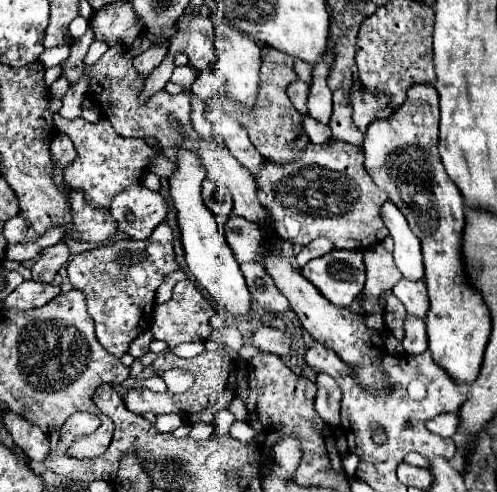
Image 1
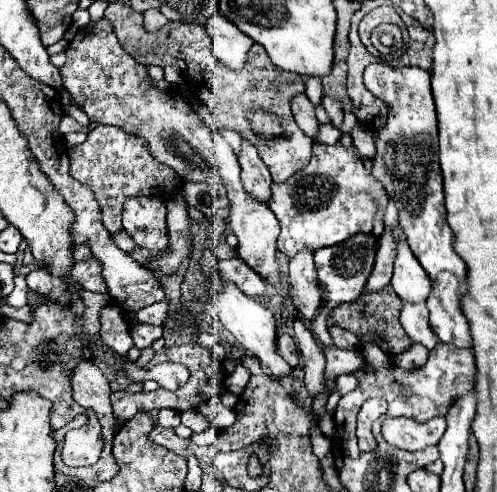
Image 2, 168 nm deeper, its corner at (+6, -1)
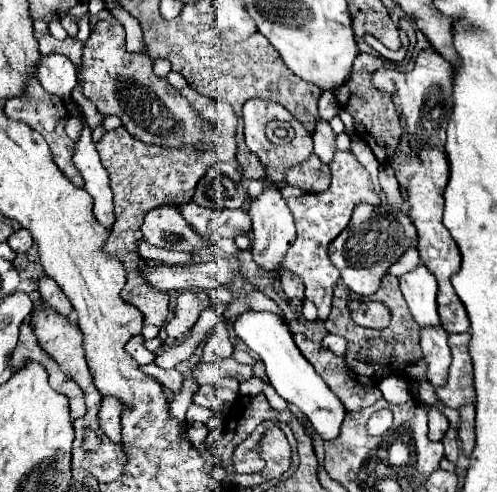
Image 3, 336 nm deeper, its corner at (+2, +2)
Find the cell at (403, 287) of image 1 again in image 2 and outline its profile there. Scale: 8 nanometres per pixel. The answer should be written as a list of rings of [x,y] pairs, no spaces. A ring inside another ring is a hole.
[[[404,304],[400,314],[400,324],[404,326],[412,342],[422,344],[426,350],[434,350],[440,344],[438,336],[430,328],[426,304]]]

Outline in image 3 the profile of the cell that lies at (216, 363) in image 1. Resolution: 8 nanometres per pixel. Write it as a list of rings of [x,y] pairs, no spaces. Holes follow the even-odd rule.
[[[104,397],[102,407],[100,407],[100,427],[112,441],[120,441],[120,419],[124,413],[124,403],[116,401],[116,397]]]

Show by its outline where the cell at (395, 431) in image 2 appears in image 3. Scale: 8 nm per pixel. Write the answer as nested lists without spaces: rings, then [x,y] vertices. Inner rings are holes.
[[[430,409],[430,431],[428,431],[430,441],[440,441],[446,431],[448,431],[448,419],[436,409]]]

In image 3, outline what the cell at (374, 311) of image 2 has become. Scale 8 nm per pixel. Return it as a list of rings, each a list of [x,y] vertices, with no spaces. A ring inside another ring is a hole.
[[[382,277],[380,281],[380,289],[378,289],[378,301],[388,305],[390,313],[392,313],[392,321],[386,329],[382,331],[374,331],[374,329],[364,329],[360,325],[356,325],[352,321],[350,309],[348,309],[348,301],[350,299],[362,299],[356,297],[354,293],[350,293],[346,289],[344,283],[336,283],[334,287],[334,303],[332,303],[332,313],[326,319],[326,329],[334,335],[342,335],[348,341],[348,351],[344,355],[348,367],[360,375],[370,377],[372,381],[380,381],[386,375],[400,375],[402,369],[410,363],[416,363],[422,357],[422,349],[420,349],[420,337],[418,337],[418,325],[416,321],[412,321],[412,313],[408,313],[408,305],[398,289],[398,279],[396,277]]]

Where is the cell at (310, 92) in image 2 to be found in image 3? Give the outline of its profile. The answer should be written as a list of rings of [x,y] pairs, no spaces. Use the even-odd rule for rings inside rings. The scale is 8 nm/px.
[[[328,90],[321,92],[317,105],[320,118],[328,122],[338,115],[341,108],[336,100],[335,93],[333,94],[332,91]]]

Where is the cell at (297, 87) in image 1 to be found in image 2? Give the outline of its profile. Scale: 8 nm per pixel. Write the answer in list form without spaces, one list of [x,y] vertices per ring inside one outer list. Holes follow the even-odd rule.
[[[306,94],[292,98],[292,114],[294,114],[296,124],[302,128],[302,132],[304,132],[306,136],[310,136],[312,140],[316,140],[320,122],[316,120],[314,106],[312,106],[312,102],[306,98]]]

